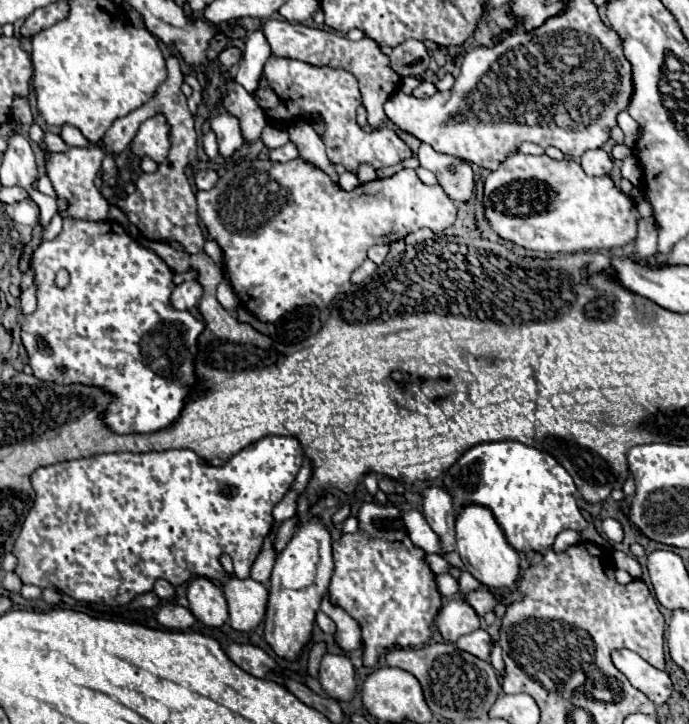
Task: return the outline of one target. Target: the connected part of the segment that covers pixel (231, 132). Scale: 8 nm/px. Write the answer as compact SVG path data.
M214 114L210 118L212 122L212 132L216 134L218 140L218 152L222 158L230 158L242 148L242 132L238 126L238 120L232 114Z

